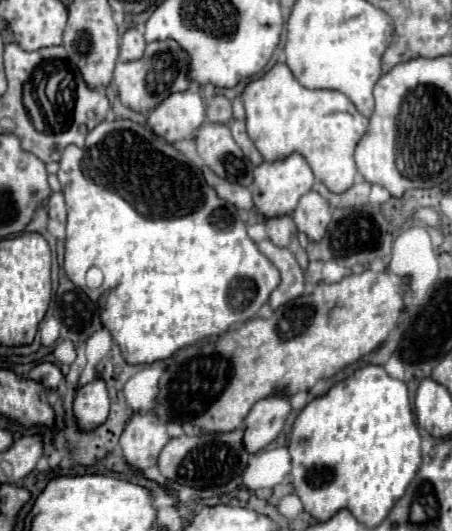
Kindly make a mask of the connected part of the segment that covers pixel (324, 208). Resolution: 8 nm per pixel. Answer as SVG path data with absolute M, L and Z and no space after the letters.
M308 192L300 198L298 208L292 214L298 230L308 236L310 242L320 242L332 218L332 208L318 192Z

